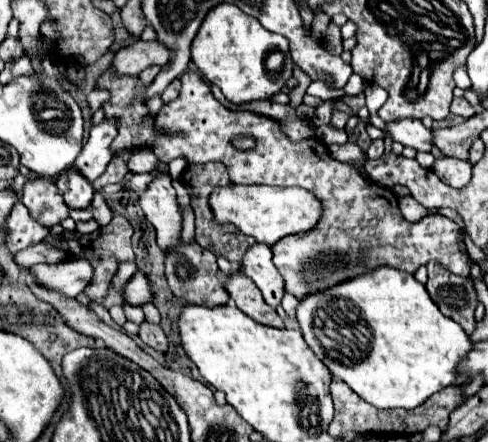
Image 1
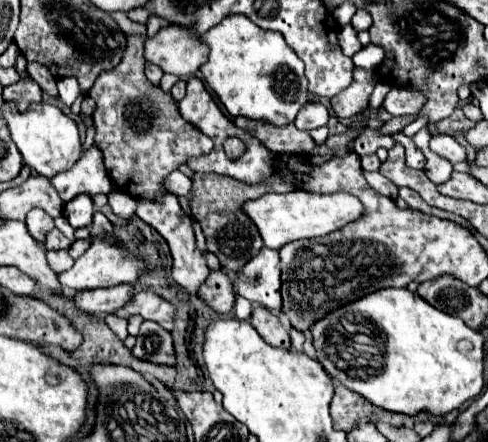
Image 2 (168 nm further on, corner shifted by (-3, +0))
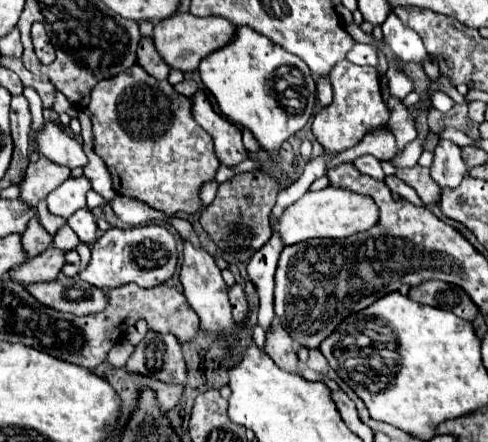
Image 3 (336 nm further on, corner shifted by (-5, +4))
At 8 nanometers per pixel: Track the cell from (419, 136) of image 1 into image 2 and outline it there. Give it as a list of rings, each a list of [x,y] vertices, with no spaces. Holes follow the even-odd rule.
[[[432,135],[430,149],[452,163],[466,161],[466,149],[452,135]]]

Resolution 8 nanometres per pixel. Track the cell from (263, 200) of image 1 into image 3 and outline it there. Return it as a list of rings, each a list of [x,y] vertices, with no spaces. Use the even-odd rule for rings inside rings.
[[[326,187],[322,191],[308,191],[302,199],[290,205],[280,217],[276,229],[280,231],[286,245],[294,245],[300,241],[328,237],[328,239],[346,239],[354,233],[362,233],[378,223],[378,207],[372,197],[354,193],[342,187]]]

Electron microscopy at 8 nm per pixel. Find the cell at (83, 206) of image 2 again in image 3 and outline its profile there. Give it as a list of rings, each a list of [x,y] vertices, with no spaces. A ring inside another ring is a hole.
[[[88,209],[76,211],[76,213],[68,219],[68,225],[74,229],[74,233],[76,233],[76,235],[80,237],[80,241],[86,243],[86,245],[92,245],[92,243],[98,239],[98,235],[100,235],[100,231],[98,231],[98,227],[96,227],[96,221],[94,221],[94,215],[92,215]]]

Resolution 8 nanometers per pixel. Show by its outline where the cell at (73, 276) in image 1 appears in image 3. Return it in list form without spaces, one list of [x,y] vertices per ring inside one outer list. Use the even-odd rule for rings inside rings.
[[[140,225],[130,229],[108,229],[98,241],[92,245],[92,259],[84,271],[80,271],[80,279],[98,287],[112,289],[126,283],[136,283],[144,289],[166,283],[178,265],[178,249],[174,235],[164,225]]]

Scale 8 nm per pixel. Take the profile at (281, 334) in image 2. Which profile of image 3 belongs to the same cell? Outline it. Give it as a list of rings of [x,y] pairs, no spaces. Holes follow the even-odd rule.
[[[278,321],[272,325],[272,331],[266,333],[264,351],[270,355],[272,361],[276,361],[280,369],[286,369],[288,373],[298,373],[298,357],[296,357],[292,339]]]

